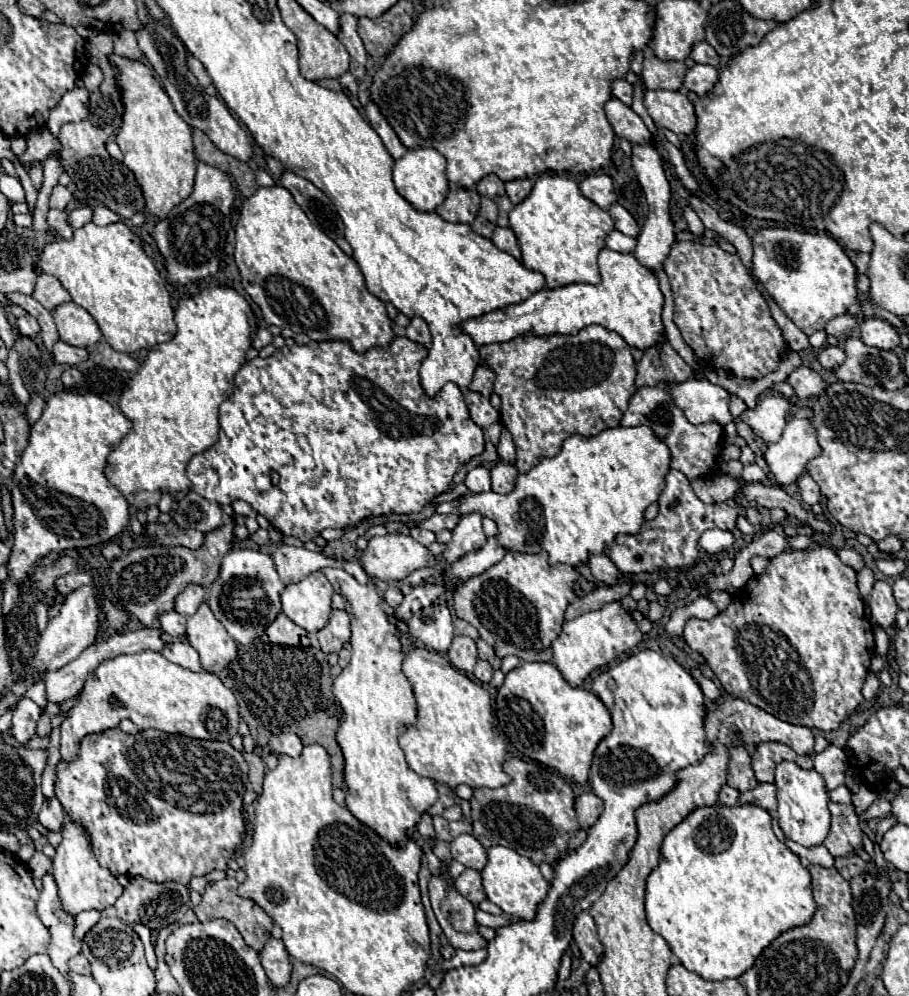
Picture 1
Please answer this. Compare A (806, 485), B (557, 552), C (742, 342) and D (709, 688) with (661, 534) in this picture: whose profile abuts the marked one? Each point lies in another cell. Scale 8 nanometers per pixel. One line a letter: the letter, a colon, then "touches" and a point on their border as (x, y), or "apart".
A: apart
B: touches (624, 533)
C: apart
D: apart

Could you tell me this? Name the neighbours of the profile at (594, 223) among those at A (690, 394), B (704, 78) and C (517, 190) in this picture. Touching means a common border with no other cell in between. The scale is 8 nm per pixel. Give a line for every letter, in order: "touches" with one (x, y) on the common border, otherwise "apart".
A: apart
B: apart
C: touches (527, 194)

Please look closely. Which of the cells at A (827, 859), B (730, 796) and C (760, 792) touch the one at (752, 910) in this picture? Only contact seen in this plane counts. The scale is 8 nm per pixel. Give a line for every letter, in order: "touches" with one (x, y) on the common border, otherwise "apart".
A: touches (795, 853)
B: touches (727, 804)
C: touches (758, 806)

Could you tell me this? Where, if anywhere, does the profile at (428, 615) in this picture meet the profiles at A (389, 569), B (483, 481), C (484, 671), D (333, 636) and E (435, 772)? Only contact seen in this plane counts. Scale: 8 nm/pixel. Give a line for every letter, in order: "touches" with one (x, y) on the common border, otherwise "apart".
A: apart
B: apart
C: apart
D: apart
E: touches (432, 650)

